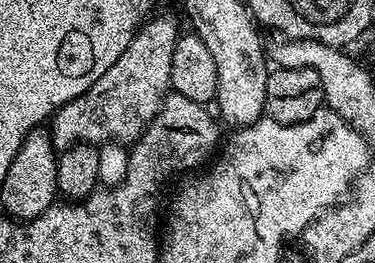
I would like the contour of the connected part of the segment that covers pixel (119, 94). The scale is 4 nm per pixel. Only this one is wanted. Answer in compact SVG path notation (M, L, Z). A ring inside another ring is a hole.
M149 17L137 29L126 52L122 52L122 56L118 56L118 60L114 60L114 64L110 64L110 68L106 68L106 72L102 72L102 76L98 76L98 80L94 80L94 84L90 84L86 92L82 92L82 96L70 100L56 111L51 119L53 122L52 126L50 125L50 133L52 145L57 151L63 152L79 142L101 144L100 142L108 142L111 138L135 140L144 135L144 129L154 120L154 116L160 111L160 106L164 102L165 94L169 93L168 77L170 64L174 61L174 44L182 33L181 27L176 27L174 19L156 17Z

